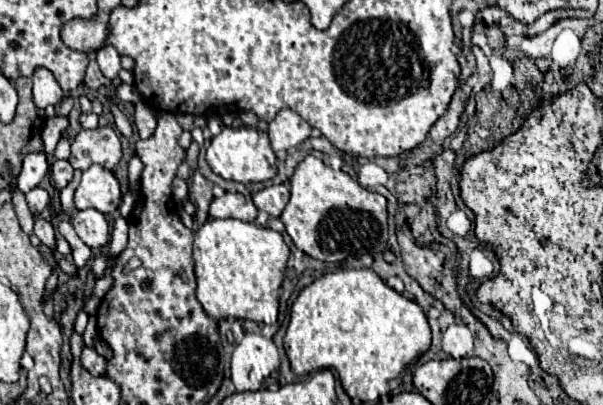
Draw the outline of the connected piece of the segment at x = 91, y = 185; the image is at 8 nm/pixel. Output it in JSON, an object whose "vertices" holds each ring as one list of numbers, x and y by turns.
{"vertices":[[92,164,84,174,82,182,74,192,74,204,78,210,100,210,102,214,110,214,118,210,122,202,120,182,112,170]]}

